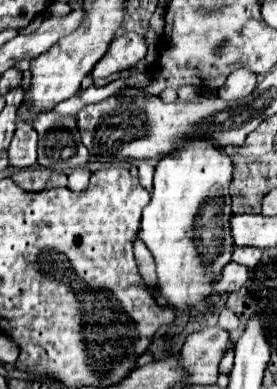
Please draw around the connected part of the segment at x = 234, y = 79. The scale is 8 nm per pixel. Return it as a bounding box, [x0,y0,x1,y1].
[218,70,258,100]

